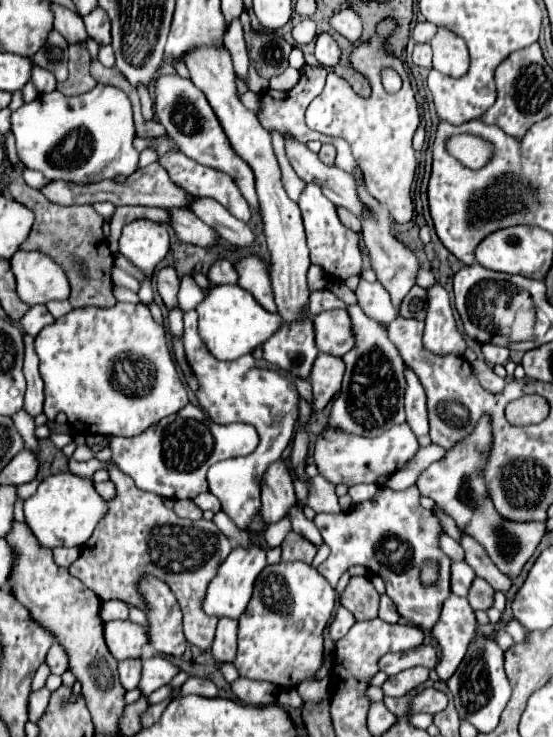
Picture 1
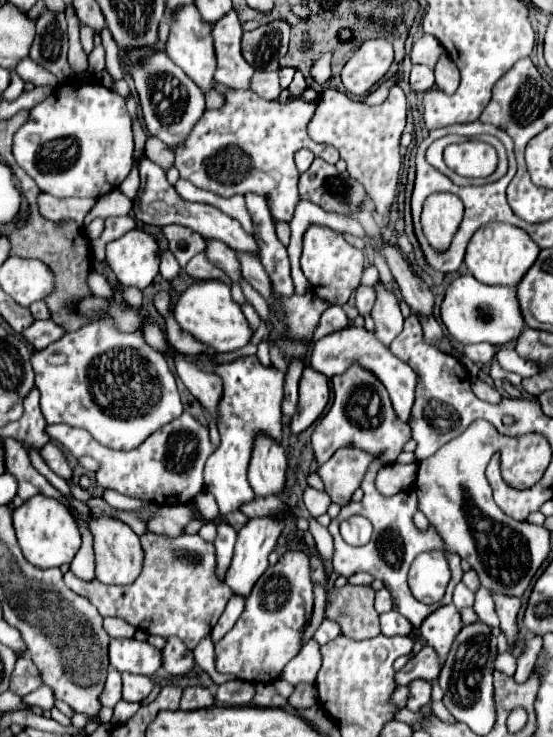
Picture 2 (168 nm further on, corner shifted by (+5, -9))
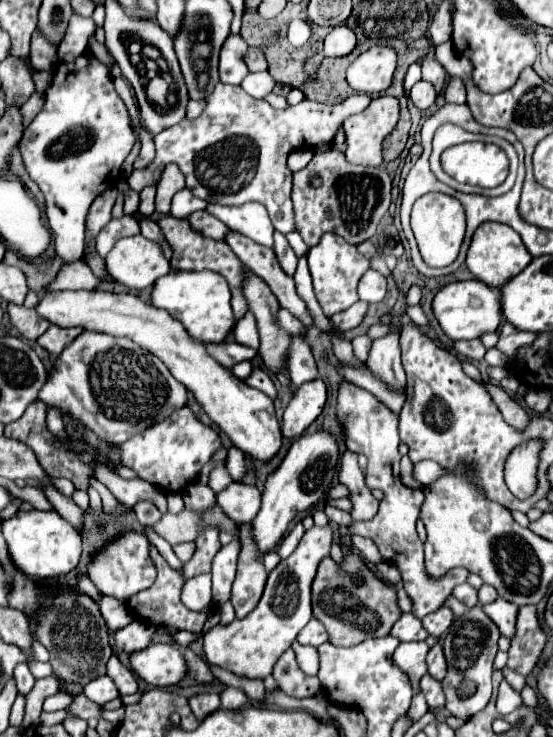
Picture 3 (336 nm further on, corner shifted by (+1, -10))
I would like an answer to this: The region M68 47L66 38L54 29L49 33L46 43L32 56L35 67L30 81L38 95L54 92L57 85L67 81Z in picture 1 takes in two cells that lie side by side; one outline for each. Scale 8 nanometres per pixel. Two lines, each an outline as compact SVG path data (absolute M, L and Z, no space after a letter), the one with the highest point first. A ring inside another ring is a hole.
M55 29L49 33L46 43L32 56L36 66L54 74L56 82L66 82L68 74L68 47L66 38Z
M36 65L33 67L30 81L35 86L38 95L54 92L58 85L54 74Z

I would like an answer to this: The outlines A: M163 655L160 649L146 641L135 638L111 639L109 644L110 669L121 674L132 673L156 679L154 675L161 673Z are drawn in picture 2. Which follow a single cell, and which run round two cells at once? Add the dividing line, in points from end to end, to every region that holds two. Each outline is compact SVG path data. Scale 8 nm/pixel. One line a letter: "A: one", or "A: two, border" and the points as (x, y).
A: one

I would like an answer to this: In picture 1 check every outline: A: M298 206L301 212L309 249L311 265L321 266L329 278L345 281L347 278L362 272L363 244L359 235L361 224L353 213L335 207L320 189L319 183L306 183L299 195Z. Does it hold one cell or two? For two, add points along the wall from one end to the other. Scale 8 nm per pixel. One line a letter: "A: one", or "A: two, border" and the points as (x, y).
A: two, border (336, 207), (335, 211), (338, 219), (358, 233)

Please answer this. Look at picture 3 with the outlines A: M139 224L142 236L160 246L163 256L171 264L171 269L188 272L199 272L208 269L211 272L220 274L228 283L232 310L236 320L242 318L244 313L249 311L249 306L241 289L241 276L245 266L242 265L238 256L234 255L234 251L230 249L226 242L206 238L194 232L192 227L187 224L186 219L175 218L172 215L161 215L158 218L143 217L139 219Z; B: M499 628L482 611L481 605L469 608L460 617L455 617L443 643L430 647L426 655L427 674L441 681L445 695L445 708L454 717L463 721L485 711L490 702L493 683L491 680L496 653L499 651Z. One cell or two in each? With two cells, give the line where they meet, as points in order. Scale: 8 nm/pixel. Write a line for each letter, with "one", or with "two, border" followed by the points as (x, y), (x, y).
A: two, border (156, 218), (158, 227), (172, 249), (169, 260)
B: two, border (441, 643), (446, 662), (446, 672), (442, 680)

